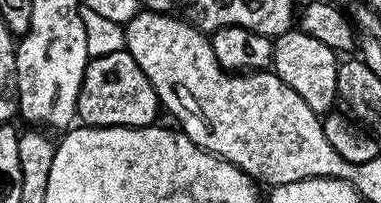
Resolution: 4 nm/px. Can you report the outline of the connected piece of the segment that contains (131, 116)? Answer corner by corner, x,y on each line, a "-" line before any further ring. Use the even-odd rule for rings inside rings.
127,50
89,59
76,107
76,115
85,125
97,128
147,128
157,123
156,108
158,112
154,86
150,86
150,78
142,74
138,62
134,62

